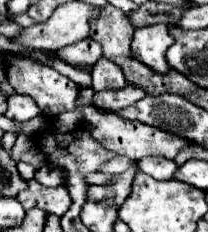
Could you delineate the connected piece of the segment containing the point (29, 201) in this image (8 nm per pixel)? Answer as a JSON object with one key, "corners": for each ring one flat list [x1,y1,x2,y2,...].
{"corners":[[30,180,30,188,26,188,26,192,22,192,22,196,18,196,18,202,26,210,42,208,48,214,56,214,56,216,64,216,72,204,70,194,64,186,46,188,36,180]]}

